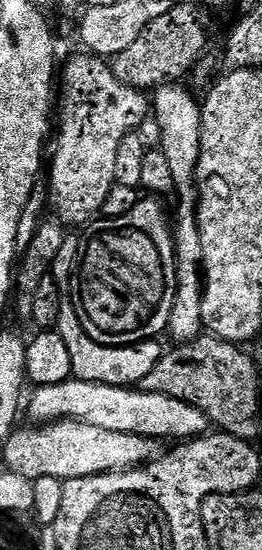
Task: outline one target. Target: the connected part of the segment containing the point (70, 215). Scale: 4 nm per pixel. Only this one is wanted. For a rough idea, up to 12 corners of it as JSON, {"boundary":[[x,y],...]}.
{"boundary":[[79,53],[58,78],[47,205],[88,224],[116,185],[145,91]]}

